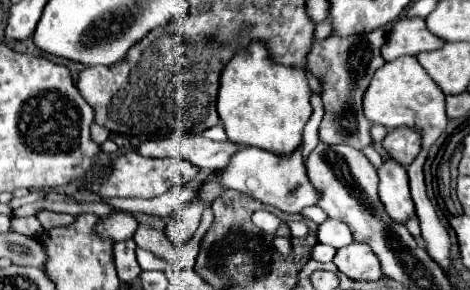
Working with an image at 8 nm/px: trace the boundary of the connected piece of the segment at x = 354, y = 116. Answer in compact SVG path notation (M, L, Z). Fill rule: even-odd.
M376 29L366 35L350 35L338 37L330 35L322 41L314 41L312 51L308 55L306 73L312 73L322 83L322 101L324 101L324 119L320 123L320 141L328 145L350 145L356 149L364 149L372 143L370 129L372 123L362 113L362 95L372 79L372 75L386 63L380 55L380 47L386 41L386 29Z

